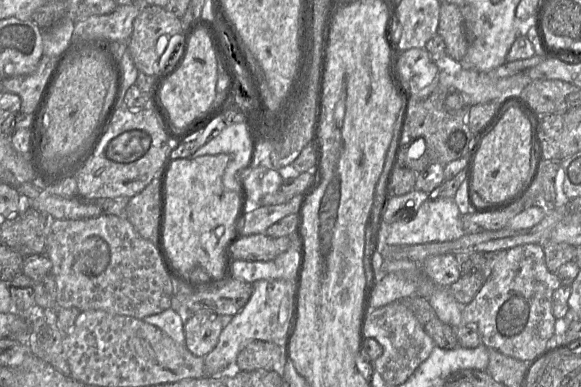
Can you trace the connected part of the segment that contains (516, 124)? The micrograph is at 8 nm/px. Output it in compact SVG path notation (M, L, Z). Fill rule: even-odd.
M510 107L495 126L476 144L472 168L472 189L488 204L498 203L514 195L534 172L533 125L523 111Z

